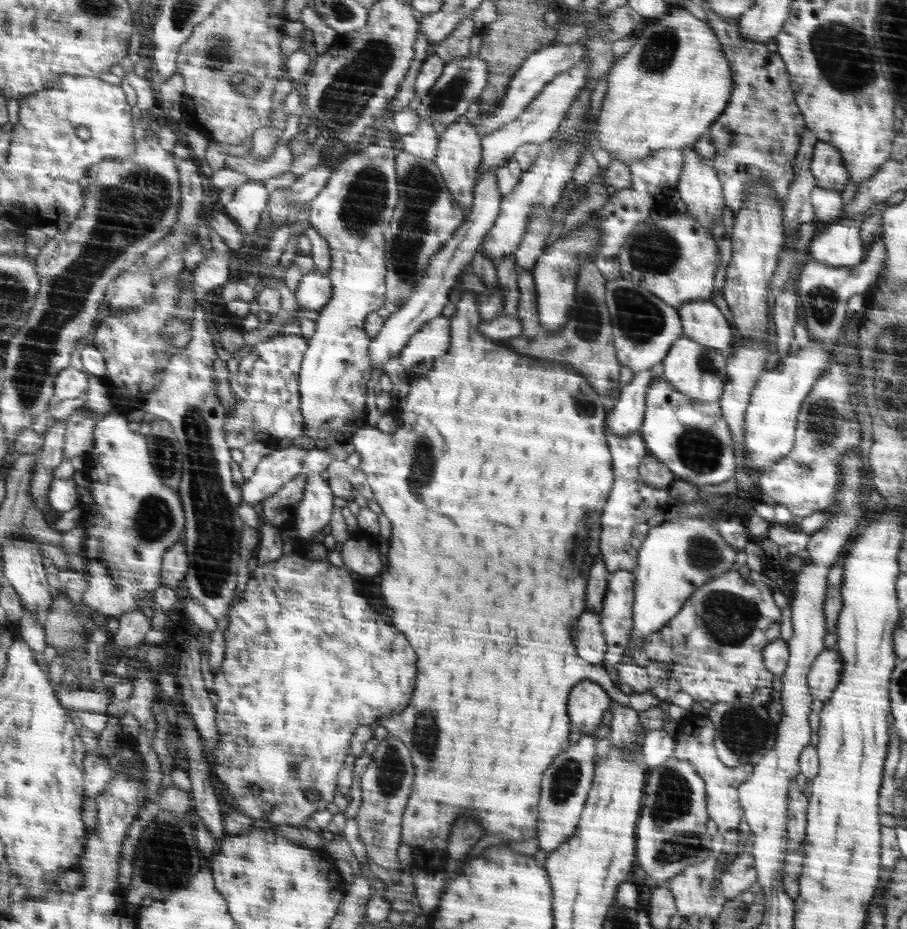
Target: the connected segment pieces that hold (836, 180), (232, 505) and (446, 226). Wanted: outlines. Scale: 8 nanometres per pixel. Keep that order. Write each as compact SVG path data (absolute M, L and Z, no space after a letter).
M820 140L813 150L811 174L819 188L840 194L848 190L848 182L852 182L851 172L840 152L831 143Z
M198 306L192 323L192 340L172 359L166 370L166 380L158 394L146 404L148 416L144 421L168 420L182 442L186 454L184 480L180 486L187 511L186 542L191 566L186 579L189 595L203 604L215 619L224 620L231 607L238 601L238 570L244 563L241 556L244 520L239 514L243 504L244 471L232 458L228 442L228 413L217 395L214 364L220 358L212 334L208 332L206 308Z
M402 149L395 150L396 154L396 179L398 188L398 202L395 206L394 216L391 224L384 230L384 254L386 259L386 300L382 304L381 311L390 314L398 311L400 306L407 304L408 297L415 292L414 285L427 272L427 266L431 257L440 252L444 244L451 240L458 232L460 225L467 220L467 211L460 206L458 199L455 199L447 186L442 186L442 176L438 168L434 166L433 159L424 159L410 154Z

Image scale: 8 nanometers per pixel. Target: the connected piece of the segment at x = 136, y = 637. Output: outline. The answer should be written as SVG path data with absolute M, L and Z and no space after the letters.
M136 609L124 614L119 619L120 628L114 637L114 648L127 649L128 647L142 646L148 636L148 632L154 628L154 620L144 612Z

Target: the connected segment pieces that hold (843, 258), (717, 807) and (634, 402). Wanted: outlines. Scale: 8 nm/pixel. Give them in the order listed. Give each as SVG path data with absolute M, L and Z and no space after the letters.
M884 202L875 204L872 208L861 212L858 216L840 218L837 222L822 226L809 246L808 256L828 266L856 266L864 258L864 242L862 238L862 221L870 216L873 210L884 212L887 209Z
M690 712L688 716L678 721L679 726L675 734L674 758L690 762L706 783L708 814L718 824L718 834L726 834L728 830L738 828L742 820L742 807L739 802L739 786L747 781L754 772L750 764L744 766L726 766L718 758L714 746L715 728L706 715Z
M660 362L652 369L636 372L630 383L621 388L606 416L606 424L617 435L630 435L641 430L643 418L646 416L647 390L652 382L662 377L662 368Z

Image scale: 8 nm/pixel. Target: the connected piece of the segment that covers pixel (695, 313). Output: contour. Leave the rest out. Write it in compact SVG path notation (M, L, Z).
M711 300L688 301L678 309L684 337L716 350L730 347L732 328Z

